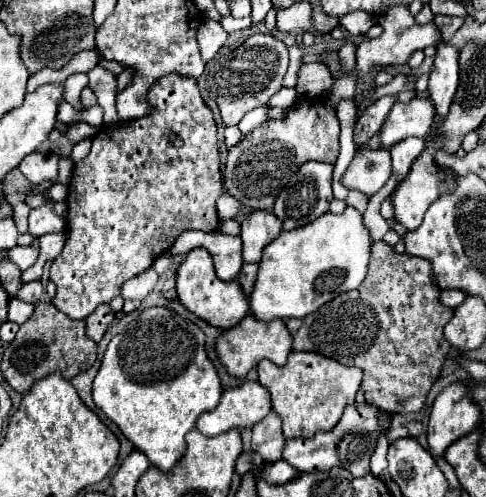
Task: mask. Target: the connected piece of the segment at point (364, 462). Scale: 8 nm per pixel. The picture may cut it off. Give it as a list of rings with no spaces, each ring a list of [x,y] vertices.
[[[355,405],[347,407],[341,421],[333,431],[317,433],[313,439],[287,439],[283,447],[283,459],[299,471],[325,471],[331,467],[345,467],[353,477],[363,477],[369,471],[369,457],[377,443],[377,433],[383,431],[383,425],[377,419],[375,405]]]

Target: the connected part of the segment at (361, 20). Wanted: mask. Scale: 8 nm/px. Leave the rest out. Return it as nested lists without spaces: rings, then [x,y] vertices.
[[[353,11],[341,17],[341,27],[347,29],[351,35],[363,35],[371,25],[375,25],[375,19],[365,11]]]

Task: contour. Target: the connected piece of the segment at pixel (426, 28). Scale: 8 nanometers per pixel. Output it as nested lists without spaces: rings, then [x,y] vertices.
[[[401,5],[391,7],[379,19],[379,25],[383,27],[383,35],[377,39],[363,39],[361,45],[357,47],[357,73],[367,73],[371,67],[377,67],[377,65],[405,65],[413,51],[425,49],[429,45],[435,47],[441,41],[441,31],[435,23],[427,23],[427,25],[415,23],[409,9]]]

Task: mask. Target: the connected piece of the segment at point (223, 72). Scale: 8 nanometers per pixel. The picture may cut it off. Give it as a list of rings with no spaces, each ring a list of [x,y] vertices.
[[[267,33],[249,35],[243,41],[243,45],[237,47],[235,51],[215,57],[207,67],[207,91],[209,97],[215,99],[215,103],[219,105],[223,123],[237,125],[247,111],[265,105],[283,87],[287,63],[289,63],[287,45]]]

